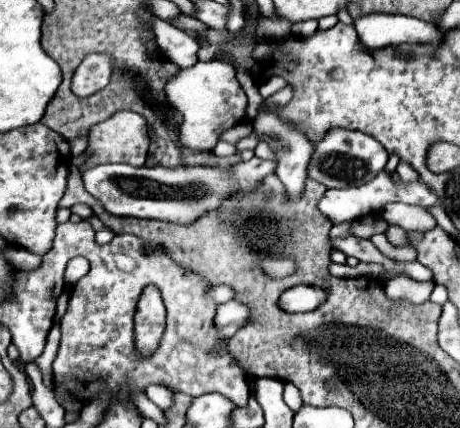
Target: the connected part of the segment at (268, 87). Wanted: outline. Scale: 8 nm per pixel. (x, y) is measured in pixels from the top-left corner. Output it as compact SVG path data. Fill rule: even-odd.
M273 76L259 85L258 90L263 99L267 99L286 86L286 81L281 76Z

